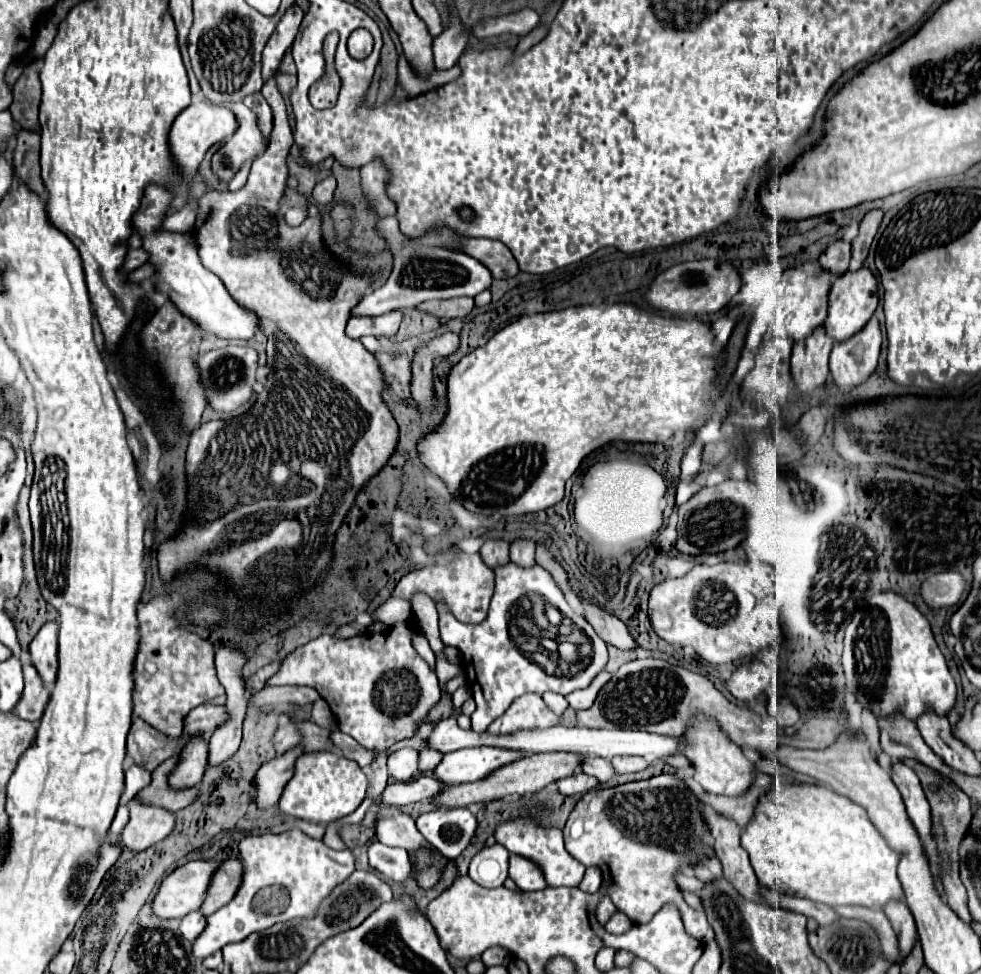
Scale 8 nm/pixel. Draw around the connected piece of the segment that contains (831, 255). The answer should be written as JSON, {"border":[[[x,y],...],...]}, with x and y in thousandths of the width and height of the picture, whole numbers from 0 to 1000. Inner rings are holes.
{"border":[[[855,245],[837,260],[835,270],[849,282],[857,282],[865,276],[865,266],[867,266],[867,249]]]}

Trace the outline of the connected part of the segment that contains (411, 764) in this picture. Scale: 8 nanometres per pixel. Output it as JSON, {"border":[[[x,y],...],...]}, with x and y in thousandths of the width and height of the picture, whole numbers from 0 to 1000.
{"border":[[[419,767],[405,769],[397,775],[397,796],[405,802],[415,802],[423,800],[427,796],[425,792],[425,777],[427,773]]]}

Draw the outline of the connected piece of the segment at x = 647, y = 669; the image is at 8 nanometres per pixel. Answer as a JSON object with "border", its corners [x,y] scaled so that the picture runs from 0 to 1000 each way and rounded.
{"border":[[[647,677],[635,683],[619,703],[611,709],[607,722],[598,730],[588,730],[590,746],[604,748],[651,748],[670,755],[692,757],[700,748],[702,734],[717,730],[729,736],[745,761],[751,763],[757,771],[770,771],[778,777],[790,777],[794,769],[794,744],[790,736],[776,736],[761,726],[751,726],[729,707],[729,703],[698,685],[684,683],[676,677]]]}

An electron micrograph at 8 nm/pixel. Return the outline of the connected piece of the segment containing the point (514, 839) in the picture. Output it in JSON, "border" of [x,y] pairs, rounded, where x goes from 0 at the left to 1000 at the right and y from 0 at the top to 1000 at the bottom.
{"border":[[[537,837],[537,839],[527,839],[527,841],[521,841],[521,843],[513,843],[505,849],[505,855],[503,859],[507,861],[507,866],[515,868],[521,876],[527,876],[527,878],[533,878],[541,884],[545,884],[554,896],[556,896],[556,902],[562,911],[588,911],[594,902],[594,896],[596,896],[596,888],[592,888],[588,882],[584,882],[576,868],[574,868],[574,855],[570,849],[556,849],[551,847],[545,839]]]}

